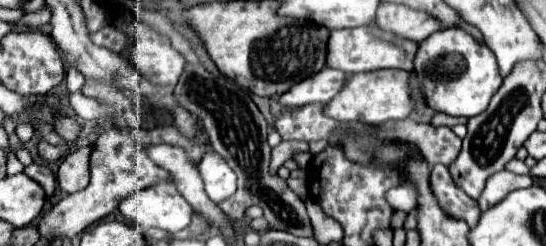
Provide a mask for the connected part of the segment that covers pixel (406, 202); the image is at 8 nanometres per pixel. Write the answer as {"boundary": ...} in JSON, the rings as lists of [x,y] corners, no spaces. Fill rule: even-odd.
{"boundary":[[[398,185],[386,193],[386,201],[392,209],[402,209],[410,213],[416,207],[416,189],[410,185]]]}

